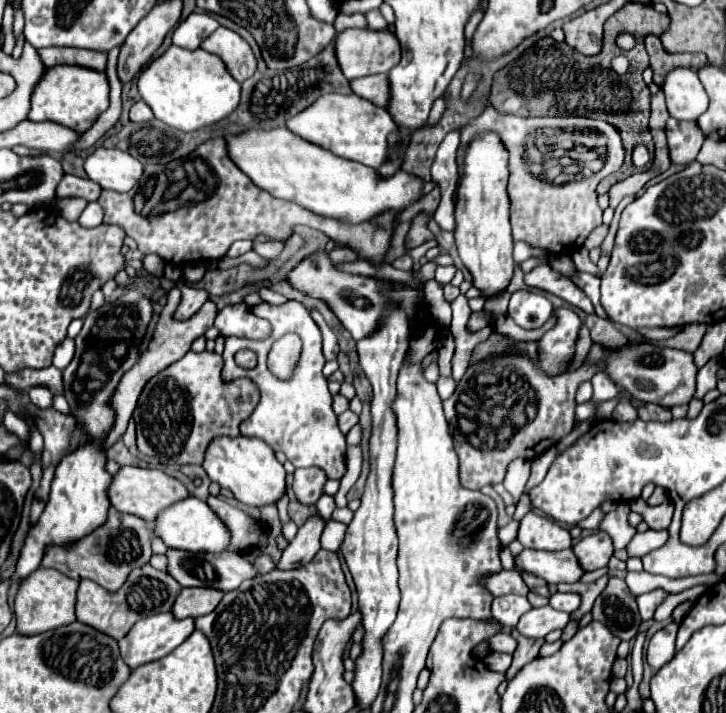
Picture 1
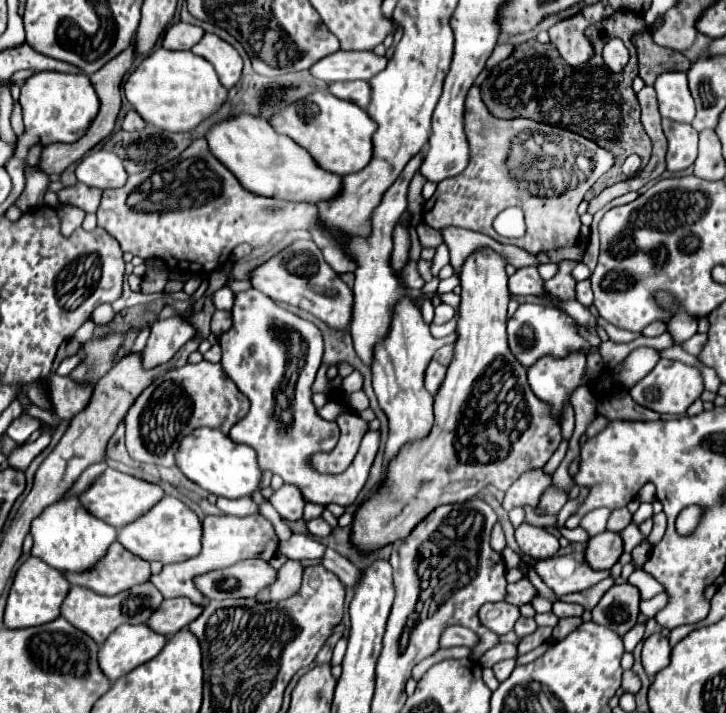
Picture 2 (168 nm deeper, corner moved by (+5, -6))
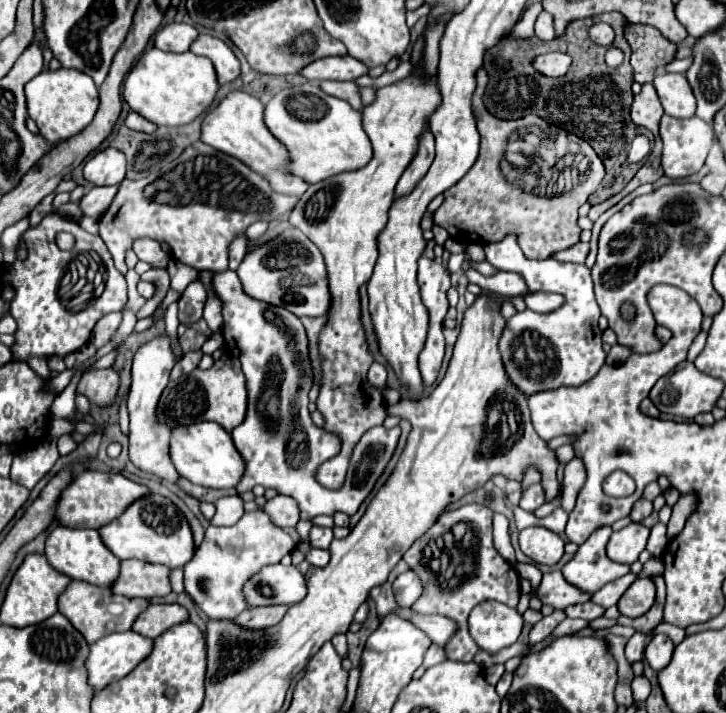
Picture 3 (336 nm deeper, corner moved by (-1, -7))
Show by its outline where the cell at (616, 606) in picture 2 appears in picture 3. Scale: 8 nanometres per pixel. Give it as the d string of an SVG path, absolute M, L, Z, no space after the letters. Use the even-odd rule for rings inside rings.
M637 578L625 594L619 598L617 608L619 614L627 618L639 618L643 616L655 602L655 584L651 578Z

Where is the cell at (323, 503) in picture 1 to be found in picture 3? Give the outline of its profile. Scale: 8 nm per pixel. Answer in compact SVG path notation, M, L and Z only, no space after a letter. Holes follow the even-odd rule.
M313 526L309 532L309 542L315 548L329 548L333 540L333 530L325 528L325 526Z

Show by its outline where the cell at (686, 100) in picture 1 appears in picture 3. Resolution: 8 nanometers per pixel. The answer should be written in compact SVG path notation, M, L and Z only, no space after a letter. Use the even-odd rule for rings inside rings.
M661 72L655 76L653 86L665 108L665 114L673 118L691 118L695 114L697 102L685 74Z

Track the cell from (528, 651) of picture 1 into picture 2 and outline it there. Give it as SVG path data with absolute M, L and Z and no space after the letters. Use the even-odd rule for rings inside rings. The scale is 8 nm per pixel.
M537 627L537 631L535 633L531 633L531 635L527 635L527 637L523 637L521 639L521 643L519 643L519 655L523 655L523 653L529 653L531 649L535 649L535 647L539 647L549 635L551 635L551 627Z

